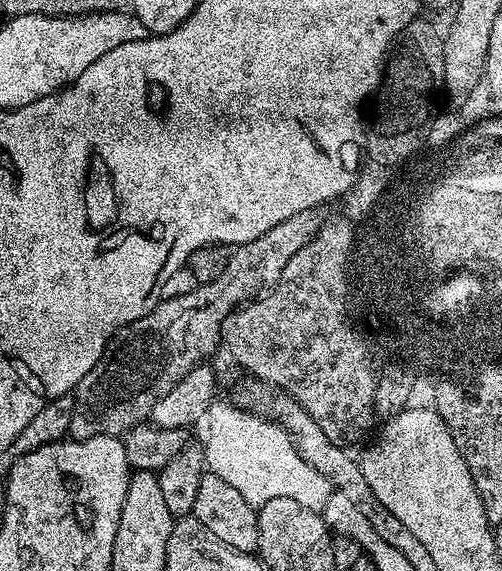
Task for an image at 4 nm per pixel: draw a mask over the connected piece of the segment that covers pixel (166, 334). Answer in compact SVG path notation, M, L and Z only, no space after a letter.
M318 209L291 214L279 226L271 226L267 234L259 234L255 242L238 244L231 260L213 282L198 284L191 294L162 299L143 318L123 326L109 339L101 360L83 374L75 389L77 409L71 418L69 436L86 440L92 436L124 437L137 424L152 417L155 402L163 398L197 364L206 363L216 348L222 347L221 327L233 309L256 300L279 282L281 272L321 228L322 213Z

